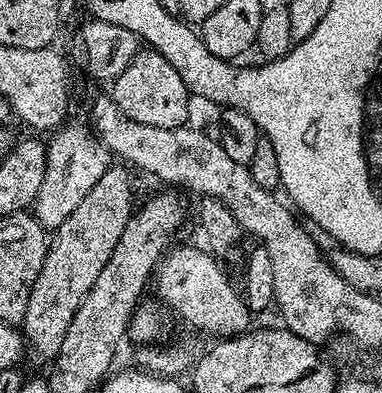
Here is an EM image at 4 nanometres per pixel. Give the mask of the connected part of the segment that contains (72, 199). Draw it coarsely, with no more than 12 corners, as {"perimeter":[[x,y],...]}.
{"perimeter":[[62,125],[47,142],[31,207],[46,232],[111,165],[96,133]]}

